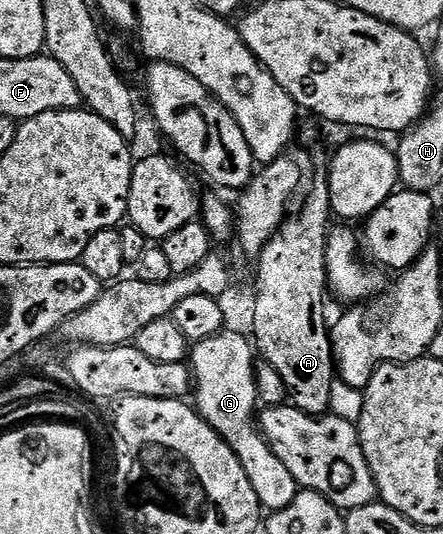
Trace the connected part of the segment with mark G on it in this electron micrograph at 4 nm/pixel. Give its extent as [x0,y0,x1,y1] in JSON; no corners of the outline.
[188,328,300,512]

